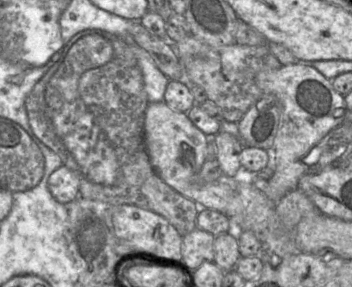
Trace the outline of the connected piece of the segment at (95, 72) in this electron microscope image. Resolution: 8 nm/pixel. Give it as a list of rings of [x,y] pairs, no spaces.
[[[101,30],[76,34],[59,61],[34,85],[26,98],[33,133],[55,152],[79,179],[79,196],[109,204],[130,204],[163,216],[183,237],[196,227],[199,206],[165,183],[153,169],[144,142],[148,101],[142,70],[132,48],[117,36]]]

